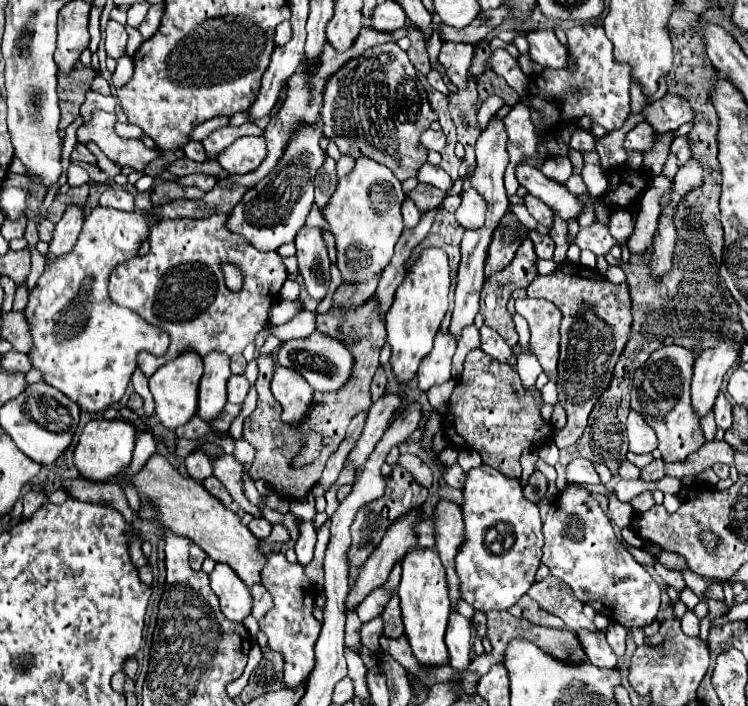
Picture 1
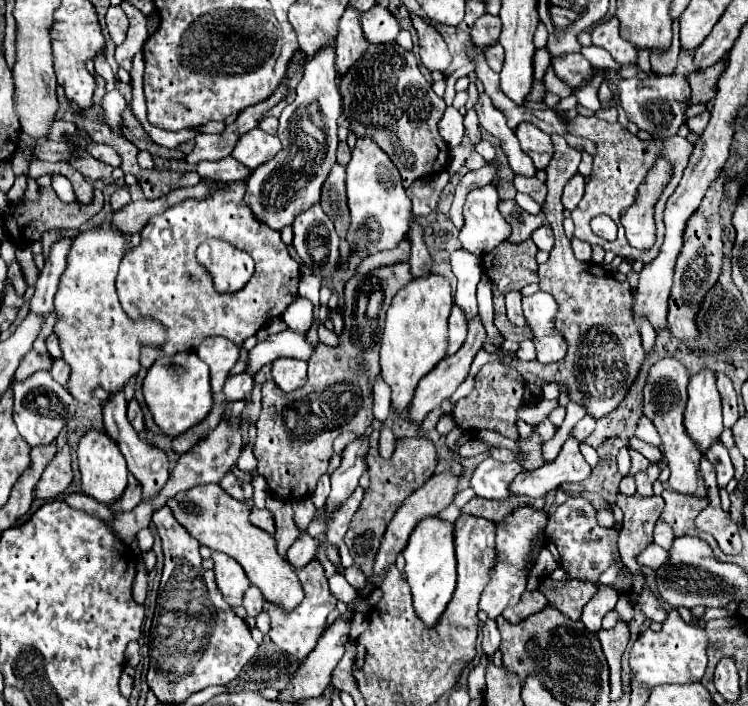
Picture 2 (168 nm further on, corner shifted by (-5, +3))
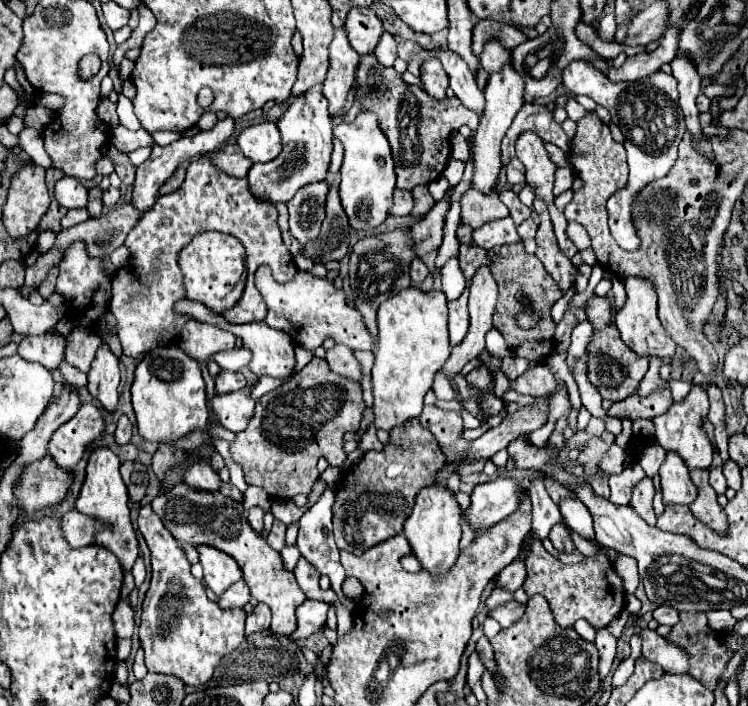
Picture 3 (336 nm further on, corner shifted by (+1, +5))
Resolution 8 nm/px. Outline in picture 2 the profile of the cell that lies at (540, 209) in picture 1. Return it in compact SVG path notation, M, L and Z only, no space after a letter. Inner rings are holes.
M516 177L516 179L514 179L514 187L516 187L516 191L530 195L540 207L544 205L546 185L544 185L542 181L538 181L536 177L532 177L532 179L520 179L520 177Z

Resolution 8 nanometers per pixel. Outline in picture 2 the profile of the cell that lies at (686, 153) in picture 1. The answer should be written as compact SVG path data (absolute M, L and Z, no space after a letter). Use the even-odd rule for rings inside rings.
M704 111L704 113L700 113L698 117L692 117L692 119L688 119L688 129L690 129L690 133L694 133L694 135L700 135L704 129L706 129L706 125L708 125L708 119L710 119L710 113L708 111Z

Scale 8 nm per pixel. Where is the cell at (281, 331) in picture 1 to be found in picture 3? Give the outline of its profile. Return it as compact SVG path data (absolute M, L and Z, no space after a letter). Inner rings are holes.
M336 345L334 349L330 349L328 355L326 355L326 361L328 361L330 371L340 375L340 377L346 377L346 379L352 379L352 381L362 379L362 367L360 367L358 359L344 345Z

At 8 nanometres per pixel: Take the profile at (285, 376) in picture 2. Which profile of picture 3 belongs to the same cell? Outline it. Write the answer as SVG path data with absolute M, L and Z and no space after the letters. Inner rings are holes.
M254 321L246 325L226 325L236 337L242 339L242 345L252 351L248 363L250 371L258 377L288 377L296 365L294 361L294 341L284 331L270 329L264 321Z

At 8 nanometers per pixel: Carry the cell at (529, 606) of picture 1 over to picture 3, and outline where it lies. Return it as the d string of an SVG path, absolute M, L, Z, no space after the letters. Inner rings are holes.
M508 601L508 603L502 603L502 605L494 607L490 611L490 617L496 619L500 623L500 627L510 627L510 625L514 625L514 621L518 621L518 617L522 617L524 609L526 607L516 603L516 601Z

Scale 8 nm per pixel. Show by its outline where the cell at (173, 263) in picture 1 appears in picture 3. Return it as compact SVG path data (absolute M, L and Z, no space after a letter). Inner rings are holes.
M200 157L188 165L188 173L180 189L168 195L160 195L154 207L140 217L136 227L126 237L126 245L130 249L130 265L116 271L112 279L110 299L110 311L118 319L118 337L124 355L138 357L160 345L180 343L182 325L186 325L190 317L174 313L174 303L184 299L178 253L188 241L192 241L196 233L202 231L222 231L234 235L246 247L246 257L250 257L248 283L242 293L244 297L234 309L224 313L228 323L240 325L264 319L266 303L254 285L254 273L260 265L268 265L278 283L290 281L290 277L296 273L294 259L282 243L276 207L270 203L254 201L246 177L234 179L220 171L210 157Z

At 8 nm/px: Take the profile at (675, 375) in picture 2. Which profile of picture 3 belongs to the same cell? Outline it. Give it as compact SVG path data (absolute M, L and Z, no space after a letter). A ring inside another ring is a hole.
M674 453L666 455L666 461L660 467L662 479L662 501L666 507L670 505L690 505L696 497L696 487L690 481L690 471L682 465L680 457Z

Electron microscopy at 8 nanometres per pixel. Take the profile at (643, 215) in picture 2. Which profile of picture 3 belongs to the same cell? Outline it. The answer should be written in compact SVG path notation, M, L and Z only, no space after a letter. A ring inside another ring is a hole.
M572 61L564 73L564 85L574 95L586 95L594 99L598 105L606 107L612 115L612 123L620 127L624 133L624 149L628 155L630 165L630 179L628 187L620 189L610 197L608 201L608 223L612 237L618 241L618 245L626 251L638 249L640 241L634 231L634 223L630 217L630 205L634 203L634 197L646 187L650 181L664 177L676 157L678 157L678 145L686 133L686 125L682 125L682 111L678 109L678 89L672 75L664 71L656 71L644 79L630 81L630 83L612 83L602 71L594 69L586 61Z

